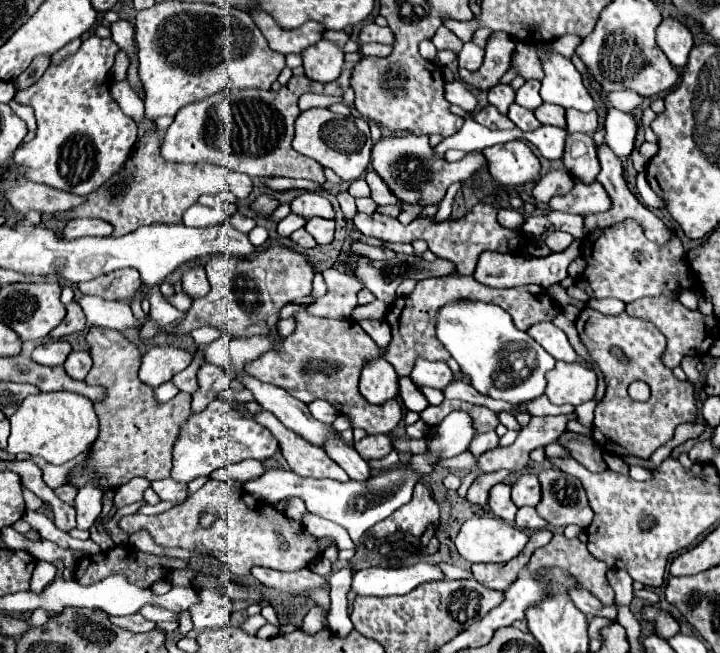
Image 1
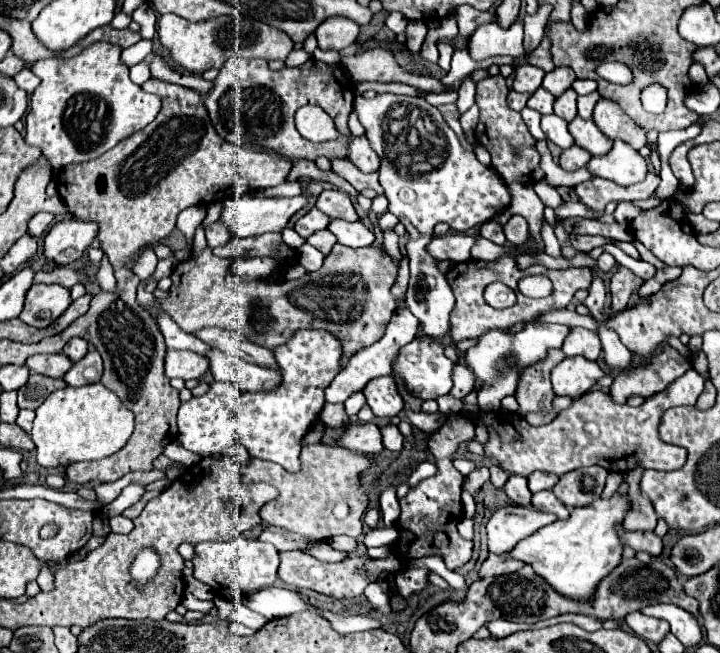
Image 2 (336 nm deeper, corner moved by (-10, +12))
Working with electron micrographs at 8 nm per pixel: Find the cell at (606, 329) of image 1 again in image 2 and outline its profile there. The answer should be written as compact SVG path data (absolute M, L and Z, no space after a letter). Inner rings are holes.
M618 266L614 276L610 278L611 310L621 312L628 308L629 299L634 290L638 290L644 281L632 270Z

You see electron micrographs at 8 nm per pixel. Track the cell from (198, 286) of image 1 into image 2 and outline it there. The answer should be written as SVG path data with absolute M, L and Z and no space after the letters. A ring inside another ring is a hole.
M216 220L214 224L210 224L210 226L206 228L206 240L208 240L208 246L210 246L210 248L222 246L222 244L226 244L230 238L232 238L230 230L226 230L226 224L222 224L220 220Z

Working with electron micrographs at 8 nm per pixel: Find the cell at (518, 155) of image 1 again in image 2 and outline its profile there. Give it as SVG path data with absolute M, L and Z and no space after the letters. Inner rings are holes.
M524 108L524 110L522 110L522 120L524 120L524 124L526 124L528 130L530 130L530 134L532 134L536 140L546 140L544 132L542 132L542 128L540 128L540 112L536 112L536 110L532 110L532 108Z

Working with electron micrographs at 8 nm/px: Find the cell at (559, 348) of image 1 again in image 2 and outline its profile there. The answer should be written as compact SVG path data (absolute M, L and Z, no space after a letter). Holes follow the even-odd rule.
M572 328L572 332L562 344L562 352L566 356L584 356L588 360L598 360L600 350L602 350L602 344L598 334L586 328Z

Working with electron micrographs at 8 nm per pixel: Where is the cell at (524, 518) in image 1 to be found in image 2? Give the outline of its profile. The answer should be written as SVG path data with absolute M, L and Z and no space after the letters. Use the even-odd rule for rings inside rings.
M552 490L536 492L536 494L532 496L532 506L538 508L538 510L542 510L542 512L552 512L552 514L556 514L556 516L562 518L562 520L568 518L568 510L566 510L566 506L554 496Z

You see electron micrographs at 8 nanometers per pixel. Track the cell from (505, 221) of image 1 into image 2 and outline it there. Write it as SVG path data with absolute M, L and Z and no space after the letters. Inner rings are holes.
M512 216L508 220L508 224L504 226L504 234L506 234L510 244L520 246L520 244L526 242L526 228L528 226L526 226L526 220L522 216Z

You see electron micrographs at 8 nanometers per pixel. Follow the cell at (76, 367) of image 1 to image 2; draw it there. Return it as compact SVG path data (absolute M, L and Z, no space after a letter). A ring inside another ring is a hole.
M88 352L88 356L74 362L74 366L66 372L64 380L68 386L84 386L100 382L100 376L102 376L102 358L98 352Z

